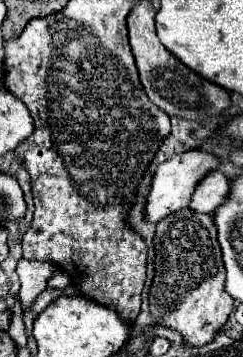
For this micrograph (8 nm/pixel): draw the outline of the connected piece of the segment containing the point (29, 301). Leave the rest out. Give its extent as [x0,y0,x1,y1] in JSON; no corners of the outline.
[17,260,57,310]

